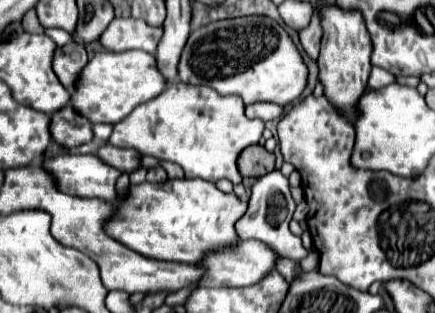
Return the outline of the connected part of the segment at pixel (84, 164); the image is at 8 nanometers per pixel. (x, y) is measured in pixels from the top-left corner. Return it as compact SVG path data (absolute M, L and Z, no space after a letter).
M61 154L57 158L49 158L43 162L49 174L55 176L59 190L65 194L81 196L81 198L101 198L107 202L117 200L117 178L121 172L117 168L105 164L97 156L81 156L81 154Z

